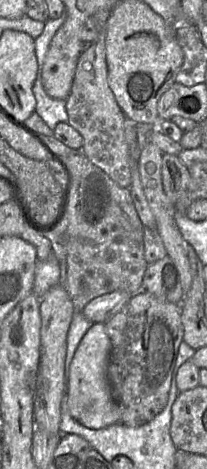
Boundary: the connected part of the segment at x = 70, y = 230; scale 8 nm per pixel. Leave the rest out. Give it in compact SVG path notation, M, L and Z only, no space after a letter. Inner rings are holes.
M38 132L37 134L62 158L71 175L70 193L64 217L55 228L44 233L44 236L51 242L53 254L59 262L59 285L70 296L74 312L82 311L91 300L111 292L123 291L131 295L140 292L147 266L168 255L157 228L143 226L129 187L121 187L117 184L101 168L92 163L82 149L73 149L54 135L46 136Z

